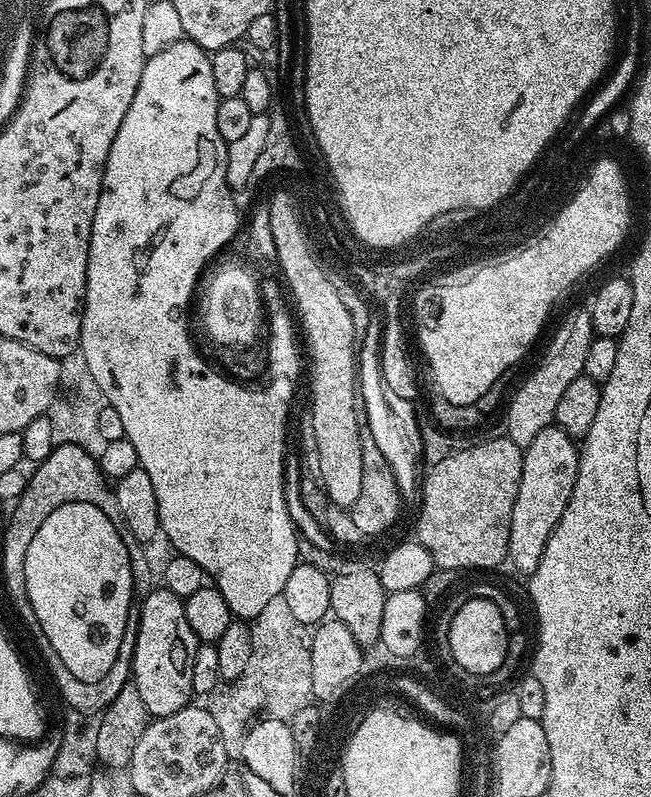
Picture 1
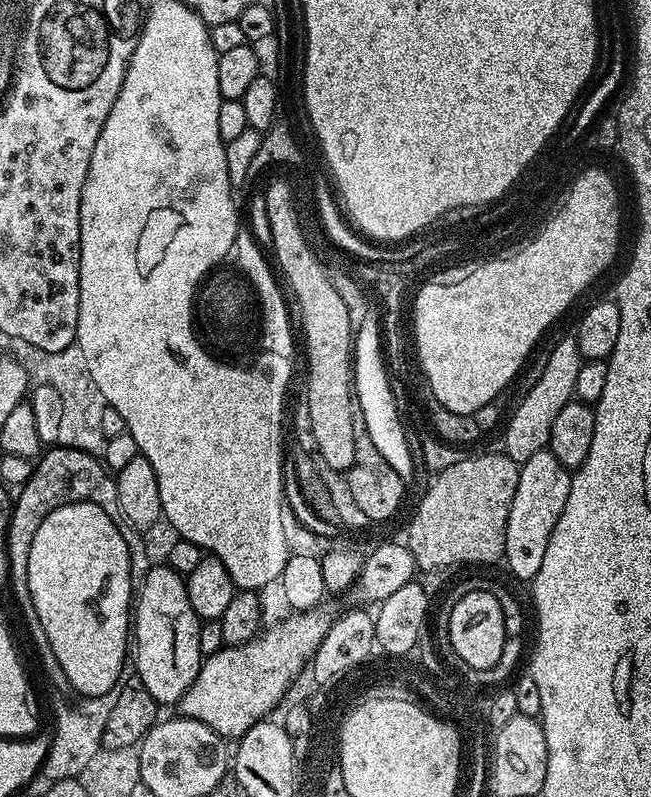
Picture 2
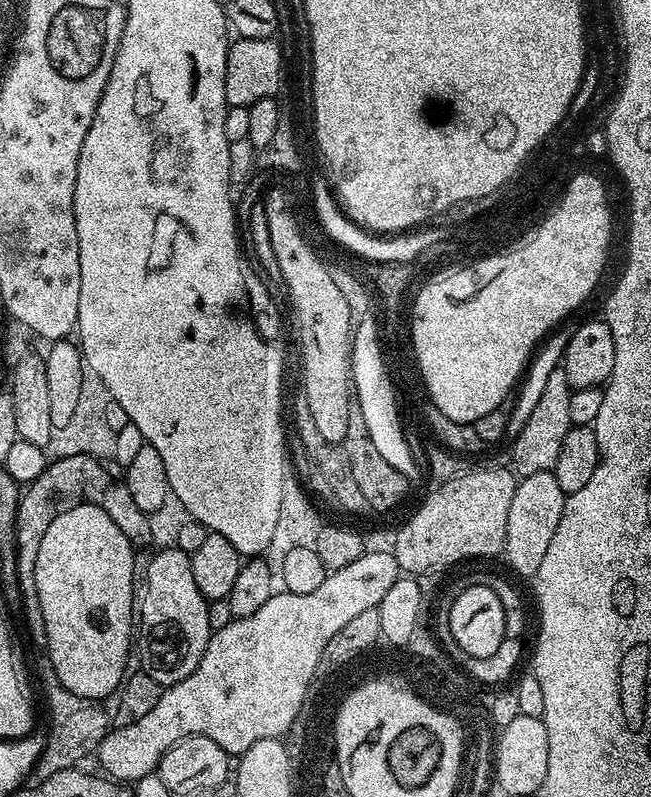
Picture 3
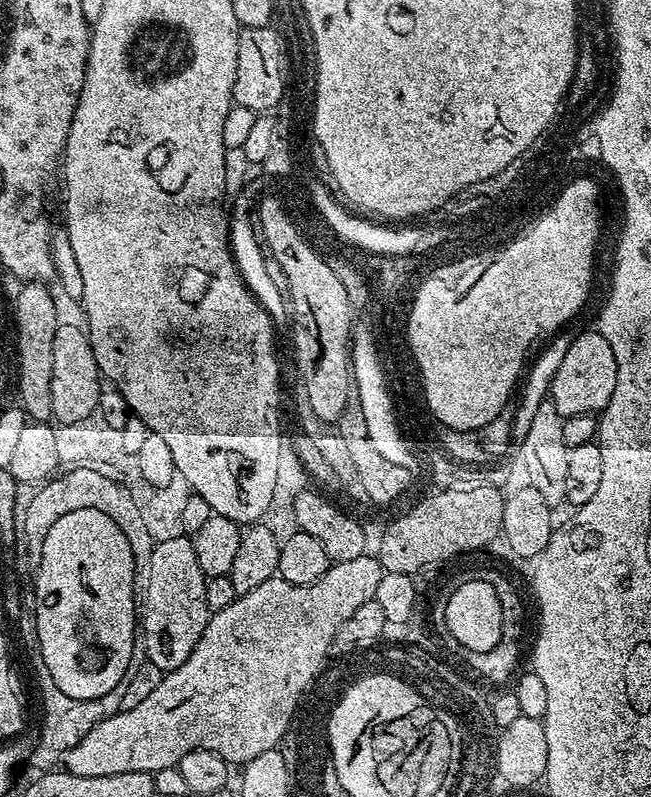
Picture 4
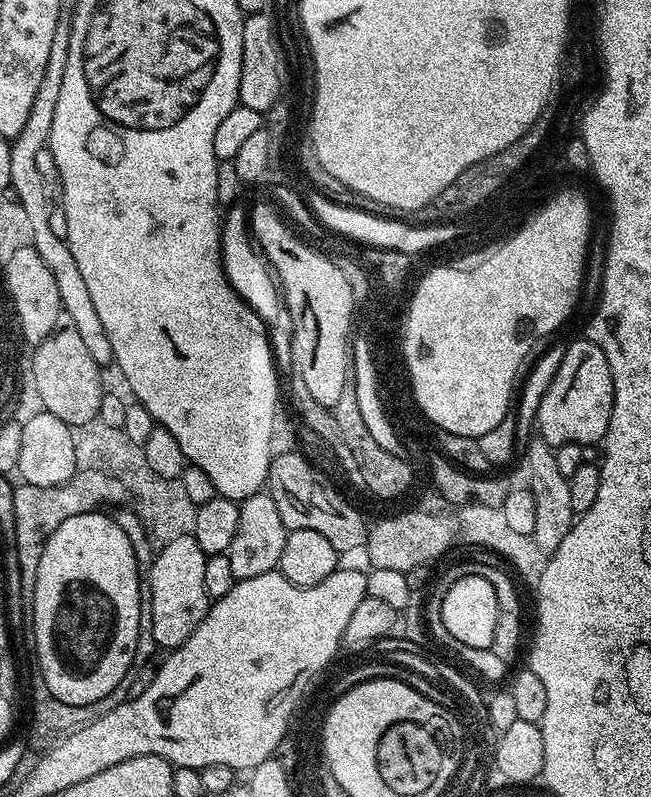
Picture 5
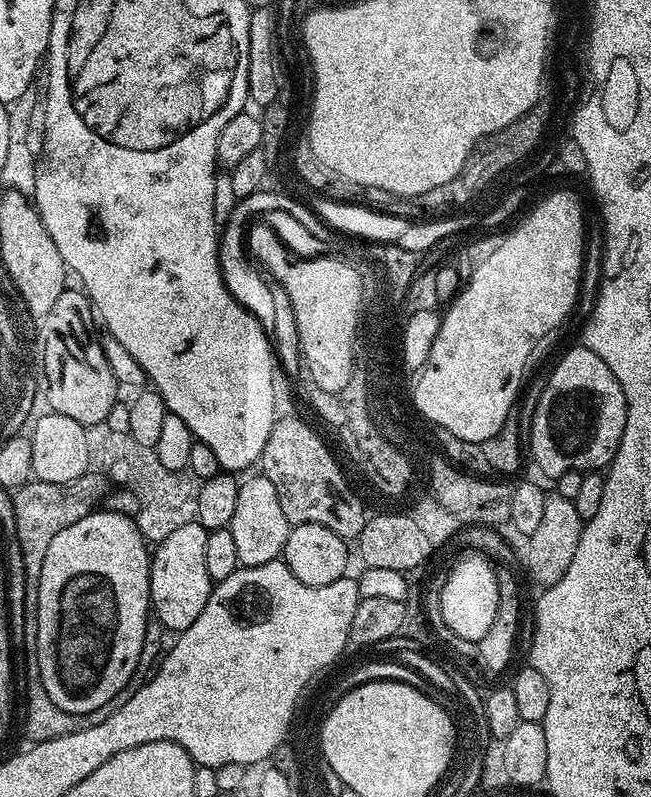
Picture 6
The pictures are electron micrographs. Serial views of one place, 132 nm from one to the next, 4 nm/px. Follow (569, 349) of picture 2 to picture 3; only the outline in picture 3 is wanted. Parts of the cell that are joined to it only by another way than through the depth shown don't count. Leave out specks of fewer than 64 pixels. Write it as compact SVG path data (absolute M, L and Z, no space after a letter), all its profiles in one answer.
M563 367L556 369L544 380L516 441L512 444L512 464L521 477L539 472L551 472L554 462L558 462L558 450L562 450L562 438L571 430L573 424L570 422L570 394L572 388L568 385L568 379Z

